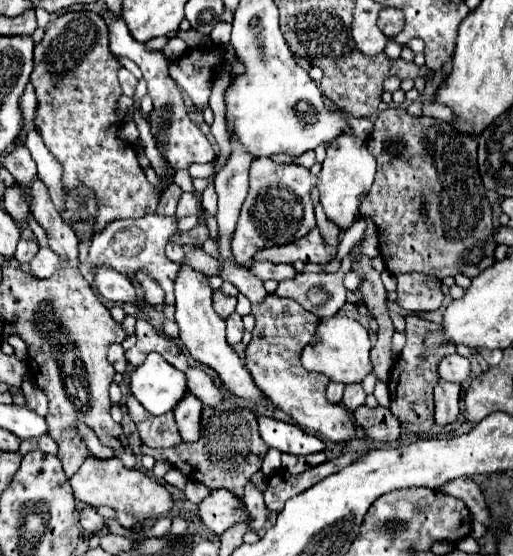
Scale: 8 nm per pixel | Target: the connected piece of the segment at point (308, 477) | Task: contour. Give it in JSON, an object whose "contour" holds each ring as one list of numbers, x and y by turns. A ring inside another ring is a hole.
{"contour":[[346,452,334,460,328,460,320,466,314,466,312,470,306,470,304,474,300,476,294,476,294,474,288,474,286,470,280,470,276,472,274,476,268,478,268,484,266,484,266,490,264,490,264,500,266,500,266,506,268,510,272,512,280,512,284,508,284,502,296,494,302,494,304,490,308,490,310,486,318,484,320,480,324,480,326,476,338,472,340,468,346,468,348,464,352,464,352,460,364,456,366,452]]}

